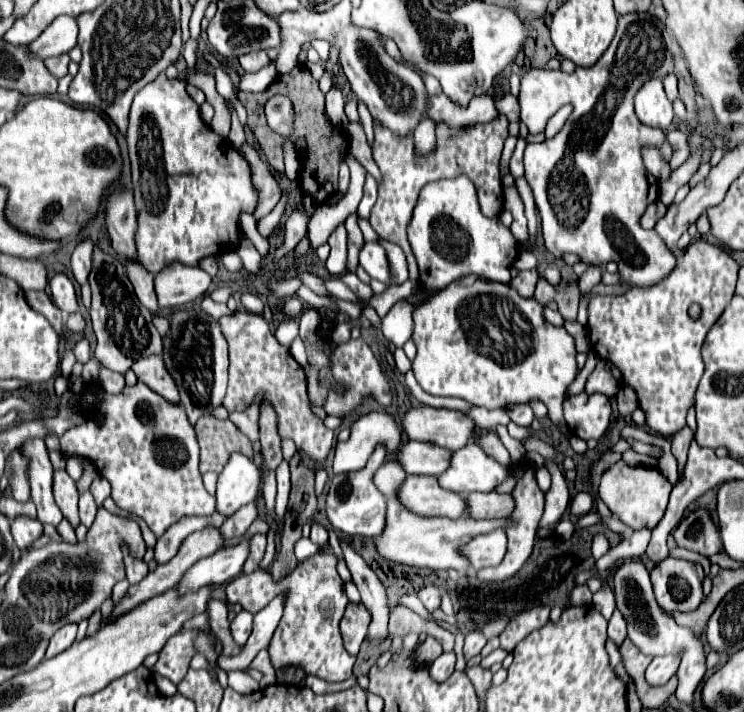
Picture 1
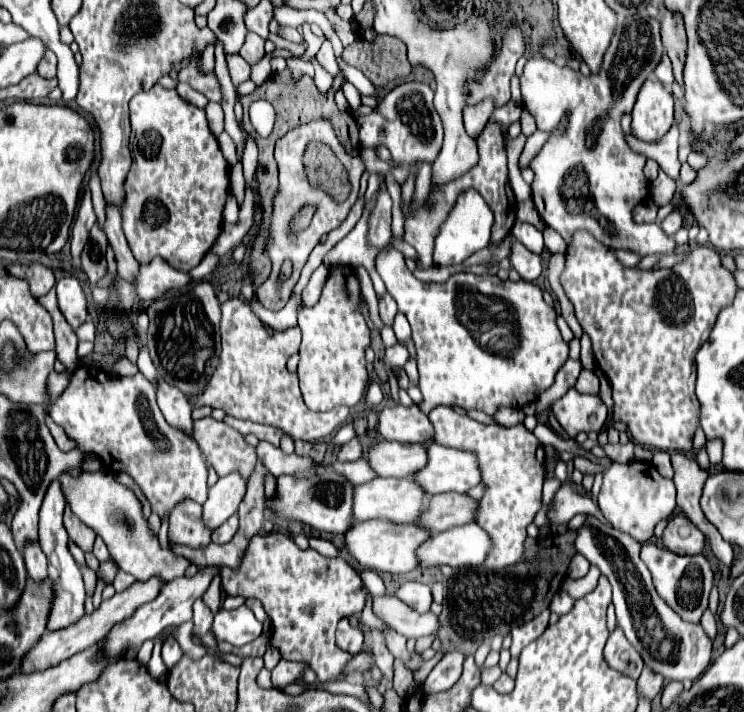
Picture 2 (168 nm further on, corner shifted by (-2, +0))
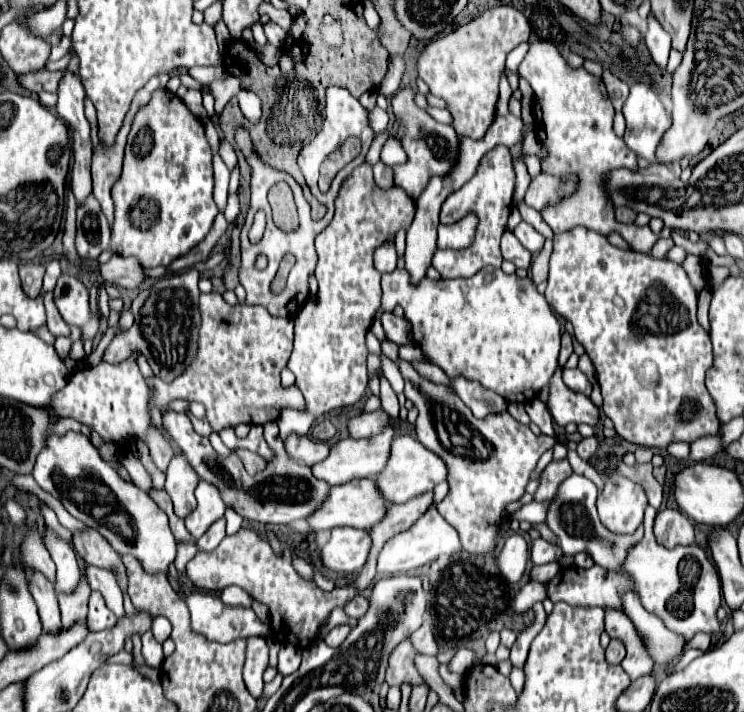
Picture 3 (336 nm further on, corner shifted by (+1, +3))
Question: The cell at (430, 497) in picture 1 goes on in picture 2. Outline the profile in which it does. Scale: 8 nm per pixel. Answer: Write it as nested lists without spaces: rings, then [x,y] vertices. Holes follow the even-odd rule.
[[[379,477],[365,485],[355,487],[355,503],[353,517],[357,521],[367,519],[389,519],[395,523],[417,523],[421,513],[429,503],[429,495],[417,487],[414,477]]]

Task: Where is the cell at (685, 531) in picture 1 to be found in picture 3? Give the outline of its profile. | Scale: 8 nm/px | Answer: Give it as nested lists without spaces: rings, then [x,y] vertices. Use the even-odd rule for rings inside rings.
[[[660,510],[654,520],[654,536],[656,542],[664,548],[674,548],[678,544],[694,544],[694,528],[692,522],[682,516],[678,510]]]

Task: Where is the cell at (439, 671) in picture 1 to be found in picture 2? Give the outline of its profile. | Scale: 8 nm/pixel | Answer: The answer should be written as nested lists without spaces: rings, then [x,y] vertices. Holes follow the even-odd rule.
[[[445,653],[445,657],[433,667],[429,677],[423,681],[423,687],[427,693],[439,693],[451,689],[457,679],[461,677],[461,667],[463,667],[463,653]]]

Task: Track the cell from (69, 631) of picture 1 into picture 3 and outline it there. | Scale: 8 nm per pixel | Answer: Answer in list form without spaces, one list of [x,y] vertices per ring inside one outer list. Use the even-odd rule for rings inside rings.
[[[46,530],[46,536],[44,536],[44,544],[58,568],[56,572],[56,592],[74,592],[82,572],[80,572],[80,566],[78,566],[78,560],[76,560],[76,554],[70,546],[70,542],[62,540],[54,530]]]

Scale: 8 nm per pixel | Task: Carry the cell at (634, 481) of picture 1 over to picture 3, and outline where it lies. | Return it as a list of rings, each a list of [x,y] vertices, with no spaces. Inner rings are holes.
[[[612,474],[598,496],[598,514],[602,524],[614,534],[634,534],[642,524],[648,500],[636,482],[622,474]]]

